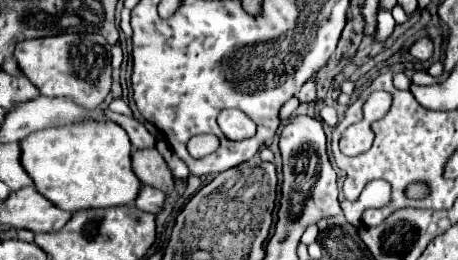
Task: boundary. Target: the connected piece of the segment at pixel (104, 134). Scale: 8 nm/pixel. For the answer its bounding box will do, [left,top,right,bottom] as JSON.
[21,121,141,213]

